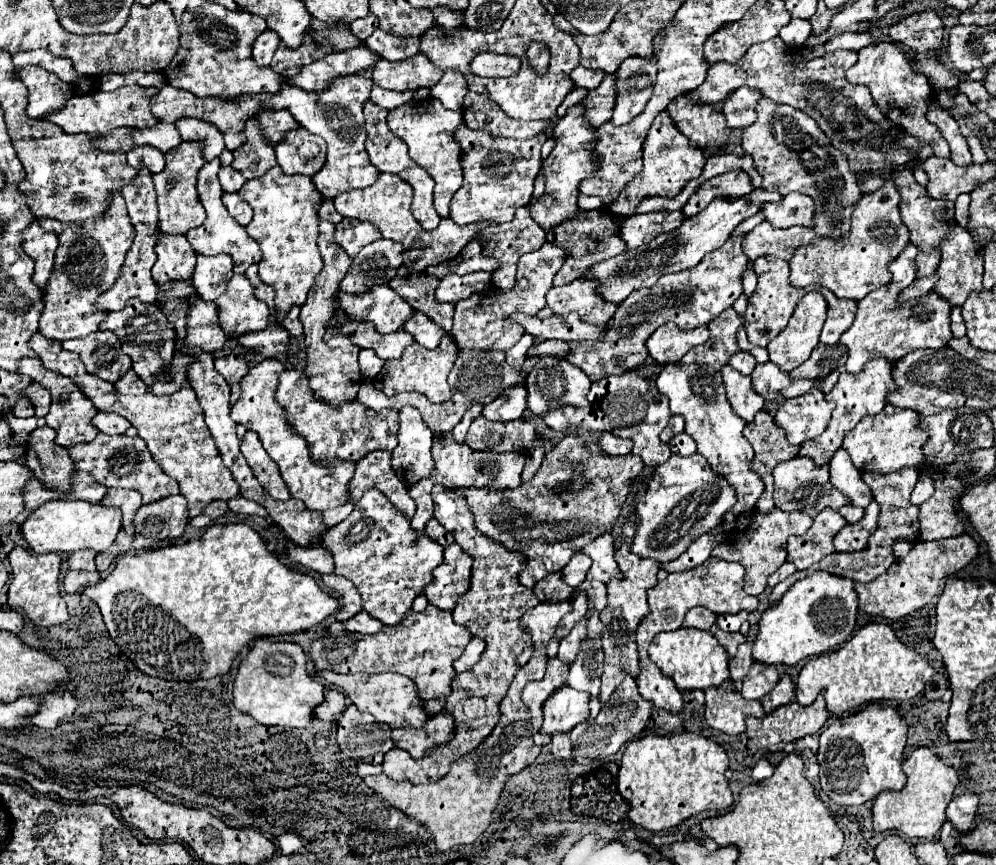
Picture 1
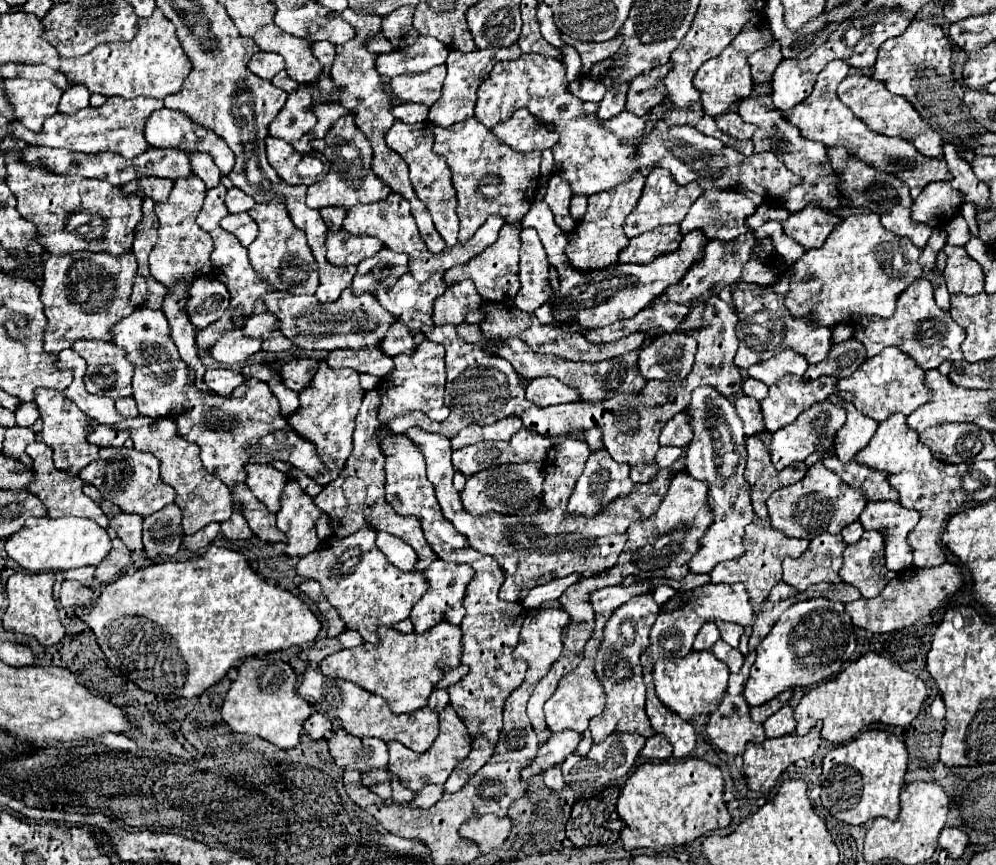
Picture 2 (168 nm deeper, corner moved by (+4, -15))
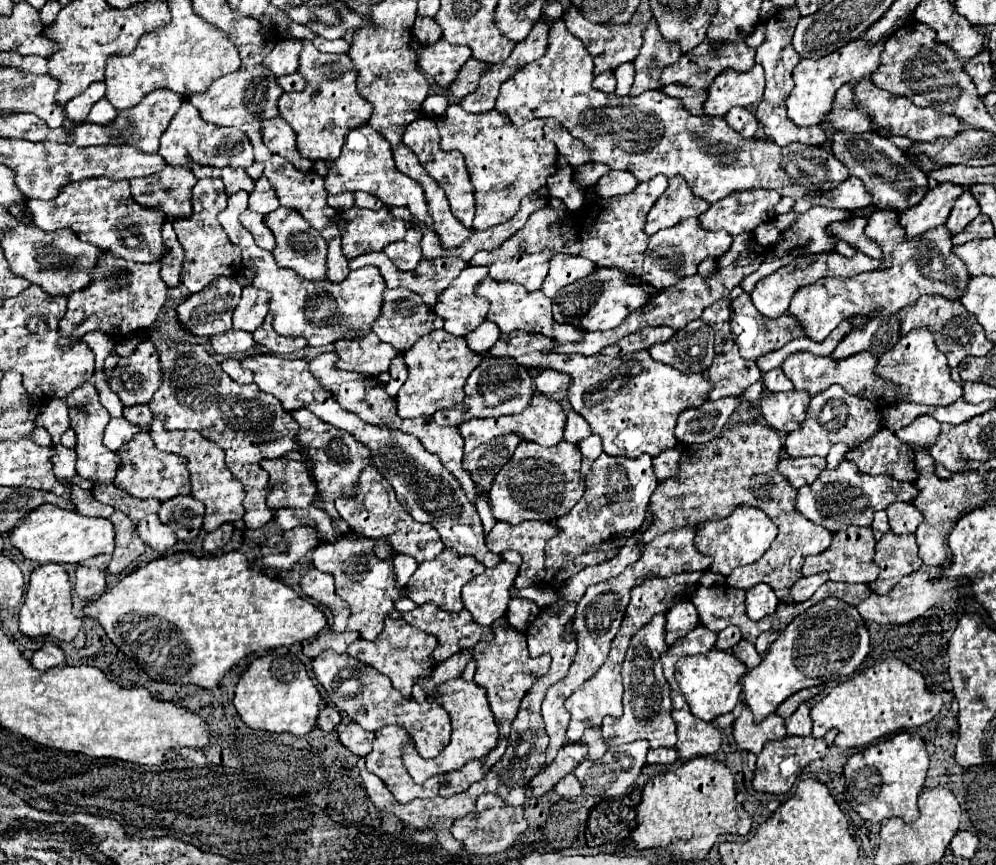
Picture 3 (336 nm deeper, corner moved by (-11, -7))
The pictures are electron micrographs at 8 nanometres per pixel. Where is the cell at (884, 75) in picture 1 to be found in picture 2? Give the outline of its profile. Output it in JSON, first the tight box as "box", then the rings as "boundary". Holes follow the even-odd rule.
{"box":[837,75,943,157],"boundary":[[[851,75],[845,77],[839,87],[837,87],[837,97],[873,131],[887,135],[887,137],[903,137],[905,139],[905,131],[909,133],[909,141],[927,157],[943,157],[943,139],[939,137],[939,133],[935,133],[927,123],[923,123],[923,119],[915,113],[915,109],[911,107],[911,103],[907,103],[907,99],[901,99],[899,95],[893,95],[885,89],[883,83],[877,83],[875,79],[867,77],[867,75]]]}

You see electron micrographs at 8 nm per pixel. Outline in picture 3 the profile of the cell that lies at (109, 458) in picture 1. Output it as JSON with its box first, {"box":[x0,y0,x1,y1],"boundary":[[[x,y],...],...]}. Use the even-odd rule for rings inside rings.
{"box":[114,431,190,501],"boundary":[[[140,431],[132,441],[120,447],[118,455],[120,455],[120,467],[118,467],[114,485],[124,489],[126,493],[138,499],[152,497],[158,501],[166,501],[176,495],[190,495],[190,481],[188,481],[190,475],[186,469],[186,459],[180,455],[172,455],[156,449],[150,433]]]}

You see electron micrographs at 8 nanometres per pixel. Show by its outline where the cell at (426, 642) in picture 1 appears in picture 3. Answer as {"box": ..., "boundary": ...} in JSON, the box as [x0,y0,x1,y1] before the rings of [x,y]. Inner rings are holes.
{"box":[348,618,438,697],"boundary":[[[385,618],[384,631],[374,639],[374,641],[366,641],[366,639],[358,639],[354,641],[350,647],[348,647],[348,655],[358,659],[360,663],[364,665],[372,665],[372,669],[376,669],[378,673],[390,677],[392,685],[410,697],[410,689],[414,685],[416,679],[424,679],[424,677],[430,677],[432,671],[434,671],[434,665],[436,661],[432,661],[432,649],[436,649],[438,641],[428,635],[428,633],[422,633],[414,627],[410,627],[408,623],[404,623],[402,619]]]}

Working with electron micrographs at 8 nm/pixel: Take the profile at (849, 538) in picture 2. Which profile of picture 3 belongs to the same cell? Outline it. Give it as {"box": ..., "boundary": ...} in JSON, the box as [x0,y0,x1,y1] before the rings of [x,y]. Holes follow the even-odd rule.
{"box":[872,511,888,541],"boundary":[[[876,511],[874,515],[874,521],[872,521],[872,531],[874,531],[874,539],[878,541],[886,531],[888,531],[888,517],[886,517],[886,511]]]}

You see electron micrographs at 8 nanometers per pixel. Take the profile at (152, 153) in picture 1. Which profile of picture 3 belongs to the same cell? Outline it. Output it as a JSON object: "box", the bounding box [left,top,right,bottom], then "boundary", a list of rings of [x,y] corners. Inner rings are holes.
{"box":[130,165,196,221],"boundary":[[[166,165],[152,177],[132,179],[130,189],[136,203],[144,207],[156,207],[166,213],[166,219],[174,221],[178,217],[190,215],[192,211],[192,187],[196,185],[196,177],[188,165],[172,167]]]}

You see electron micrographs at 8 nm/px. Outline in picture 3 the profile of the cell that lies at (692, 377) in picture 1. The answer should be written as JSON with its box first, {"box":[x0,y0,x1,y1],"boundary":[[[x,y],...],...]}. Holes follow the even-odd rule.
{"box":[696,505,778,577],"boundary":[[[738,505],[728,517],[704,523],[704,527],[698,529],[696,549],[712,557],[710,571],[722,573],[724,577],[728,577],[736,567],[748,565],[760,559],[768,551],[772,541],[776,539],[776,533],[778,533],[776,525],[760,509],[750,507],[750,505]]]}

